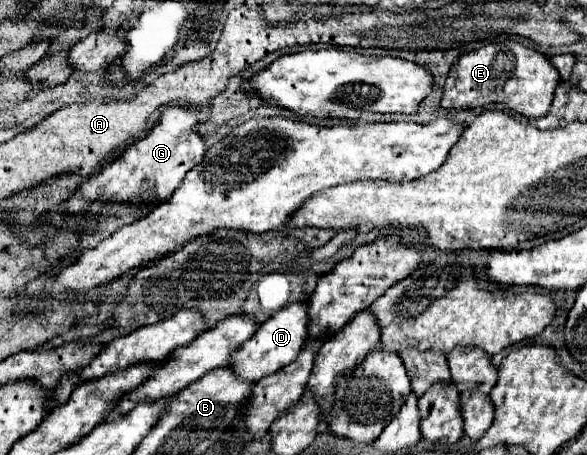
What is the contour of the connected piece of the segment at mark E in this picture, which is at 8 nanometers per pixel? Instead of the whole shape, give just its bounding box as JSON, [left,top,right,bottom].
[441,42,561,118]

